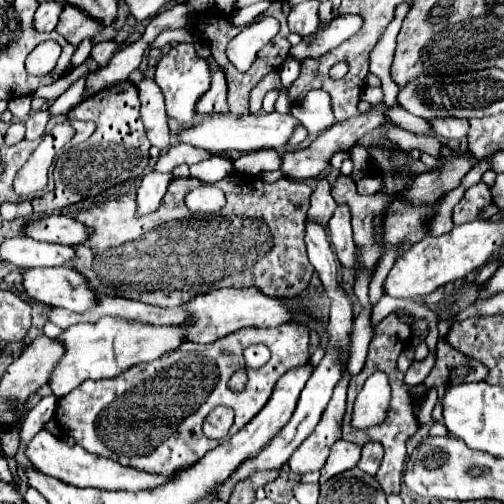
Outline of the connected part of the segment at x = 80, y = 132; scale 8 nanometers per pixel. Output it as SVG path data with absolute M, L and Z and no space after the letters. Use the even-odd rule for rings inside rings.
M73 122L73 128L76 134L72 139L72 144L78 145L89 138L89 134L95 130L95 124L93 122Z

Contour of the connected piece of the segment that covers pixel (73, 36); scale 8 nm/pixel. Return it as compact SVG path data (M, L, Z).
M67 4L59 16L55 30L63 34L73 46L77 46L81 40L97 36L103 30L103 24L99 24L99 20L91 20L91 16L83 16L79 8Z

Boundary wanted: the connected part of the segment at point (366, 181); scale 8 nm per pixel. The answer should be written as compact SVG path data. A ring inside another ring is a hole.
M367 176L367 178L361 178L359 182L357 182L357 192L359 194L375 194L377 190L379 190L379 186L381 186L381 178L379 176Z

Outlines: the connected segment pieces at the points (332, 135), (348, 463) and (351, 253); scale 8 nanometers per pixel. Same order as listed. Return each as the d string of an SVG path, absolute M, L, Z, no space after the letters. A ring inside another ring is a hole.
M379 102L379 104L371 104L371 110L363 112L363 114L357 114L349 120L343 120L335 126L331 126L329 130L325 130L309 148L297 148L297 150L287 150L281 154L281 172L287 174L289 178L293 180L303 180L303 178L313 178L317 176L319 172L323 172L327 168L327 162L331 160L333 152L339 152L339 150L349 150L351 144L355 144L365 132L373 130L373 128L379 128L387 122L385 118L385 102Z
M337 440L331 446L331 454L321 470L321 484L327 482L329 478L333 478L335 474L341 474L345 470L351 470L357 466L361 456L361 446L355 442L347 442L347 440Z
M339 206L329 220L330 242L332 243L336 257L339 262L347 268L354 268L355 264L355 243L351 216L347 206Z

